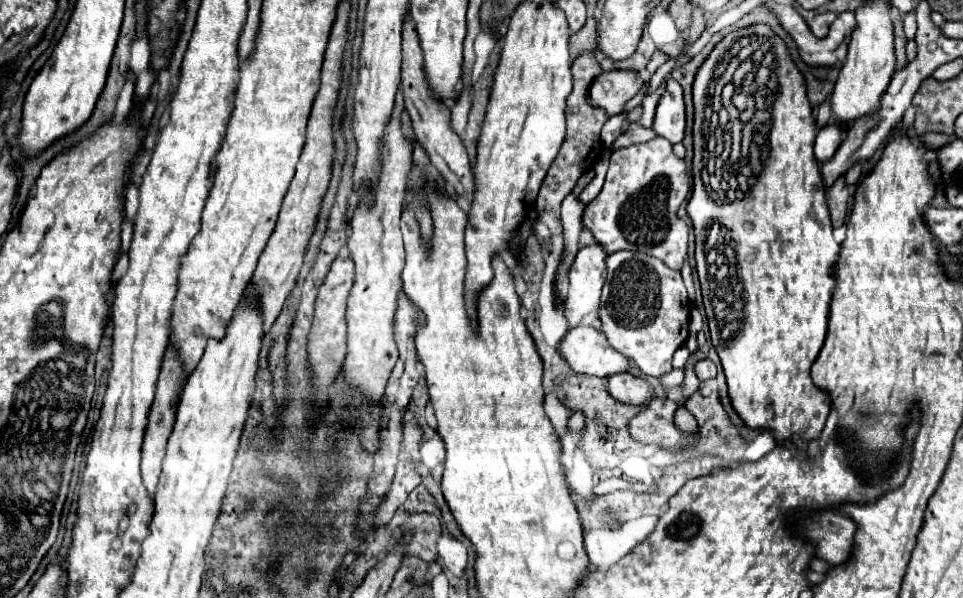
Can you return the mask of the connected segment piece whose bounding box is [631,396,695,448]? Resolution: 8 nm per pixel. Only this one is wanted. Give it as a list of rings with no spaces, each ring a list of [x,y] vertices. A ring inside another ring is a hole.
[[[651,398],[647,408],[631,420],[631,436],[645,444],[659,444],[663,448],[685,446],[695,440],[695,436],[681,436],[673,426],[673,414],[677,402],[671,398]]]

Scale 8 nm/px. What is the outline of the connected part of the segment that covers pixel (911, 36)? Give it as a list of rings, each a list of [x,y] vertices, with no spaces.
[[[910,12],[903,17],[903,28],[907,40],[914,40],[917,32],[916,12]]]

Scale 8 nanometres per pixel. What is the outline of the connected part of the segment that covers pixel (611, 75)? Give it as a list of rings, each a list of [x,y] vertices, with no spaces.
[[[603,72],[589,88],[589,102],[593,106],[605,108],[609,116],[615,116],[623,112],[625,104],[643,88],[643,84],[645,82],[641,78],[641,72]]]

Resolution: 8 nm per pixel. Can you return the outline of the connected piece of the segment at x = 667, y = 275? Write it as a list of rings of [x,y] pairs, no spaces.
[[[621,250],[607,256],[607,280],[603,284],[599,318],[603,322],[601,330],[605,332],[609,344],[625,354],[643,374],[647,376],[663,376],[673,370],[671,360],[679,346],[689,338],[689,298],[683,286],[681,274],[677,270],[667,268],[659,258],[643,256],[641,252]]]

